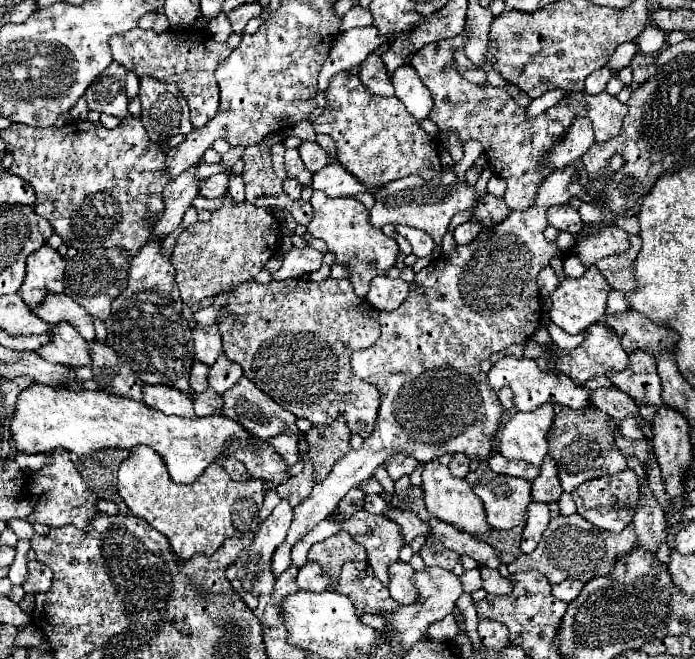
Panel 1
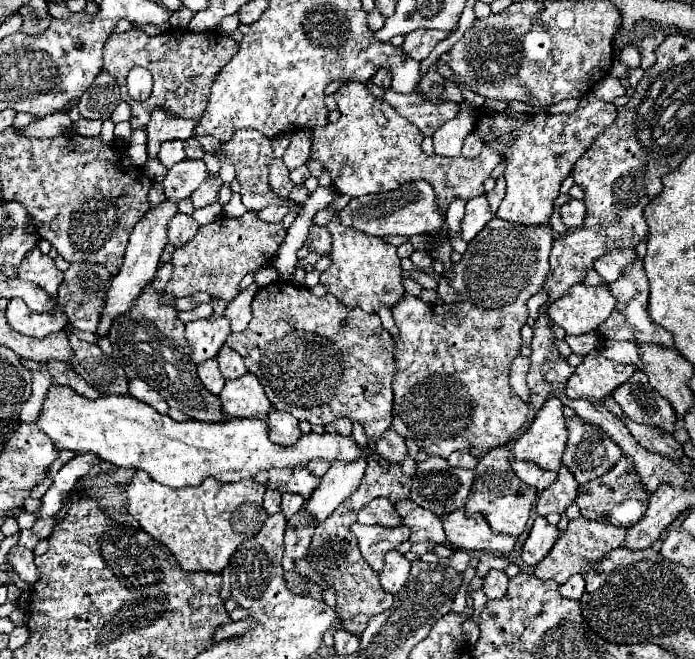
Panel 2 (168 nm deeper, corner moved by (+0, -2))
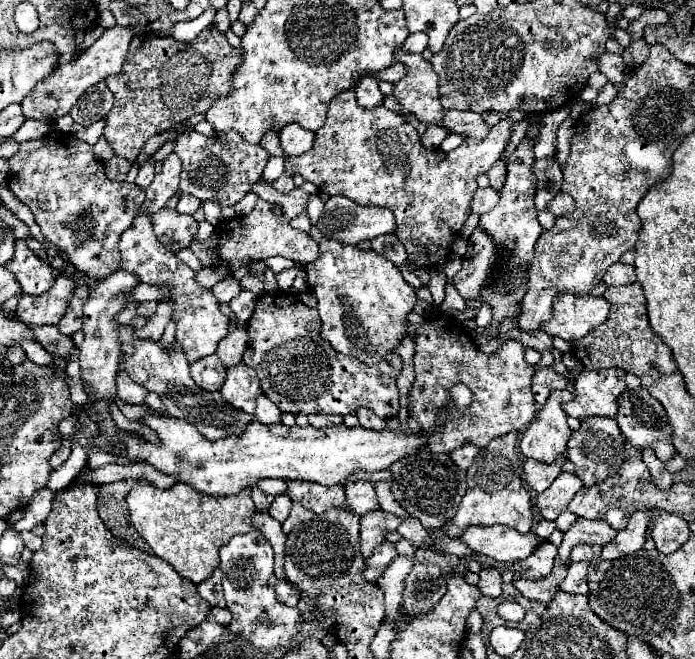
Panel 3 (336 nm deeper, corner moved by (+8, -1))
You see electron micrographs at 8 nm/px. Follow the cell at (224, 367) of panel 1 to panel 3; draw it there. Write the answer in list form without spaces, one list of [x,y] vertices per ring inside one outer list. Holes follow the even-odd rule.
[[[235,327],[217,347],[217,355],[225,367],[233,367],[241,361],[243,351],[247,349],[247,327]]]

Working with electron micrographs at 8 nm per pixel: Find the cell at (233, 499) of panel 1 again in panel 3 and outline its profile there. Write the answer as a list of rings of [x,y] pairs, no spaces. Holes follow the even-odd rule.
[[[137,481],[127,495],[127,505],[131,511],[131,523],[153,553],[171,563],[181,577],[197,585],[209,579],[219,567],[219,549],[227,545],[233,535],[253,529],[251,517],[255,513],[255,505],[249,487],[239,495],[213,497],[199,495],[193,487],[187,487],[187,483],[179,483],[171,489],[157,489],[147,481]]]

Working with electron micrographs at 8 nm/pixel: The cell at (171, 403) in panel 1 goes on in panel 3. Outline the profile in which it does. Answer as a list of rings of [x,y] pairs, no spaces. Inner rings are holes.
[[[121,369],[119,375],[117,375],[117,397],[119,397],[123,403],[143,405],[143,403],[145,403],[145,395],[147,395],[147,389],[145,389],[143,385],[133,383],[133,379]]]

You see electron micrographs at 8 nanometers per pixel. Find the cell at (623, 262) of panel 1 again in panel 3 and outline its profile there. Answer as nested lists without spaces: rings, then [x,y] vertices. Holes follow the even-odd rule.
[[[639,283],[623,285],[623,287],[609,287],[603,295],[613,307],[607,321],[593,331],[589,331],[583,339],[571,343],[573,355],[587,367],[587,369],[611,369],[619,367],[625,373],[633,373],[641,379],[641,385],[647,389],[659,377],[669,373],[679,373],[677,363],[673,361],[671,349],[655,335],[649,327],[647,319],[647,301]]]

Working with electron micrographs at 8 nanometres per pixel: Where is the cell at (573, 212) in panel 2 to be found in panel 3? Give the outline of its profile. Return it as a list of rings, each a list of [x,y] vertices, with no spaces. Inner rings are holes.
[[[559,193],[557,199],[551,199],[551,205],[547,205],[547,211],[553,213],[555,217],[567,217],[573,213],[573,207],[575,207],[575,201],[571,199],[571,195]]]

